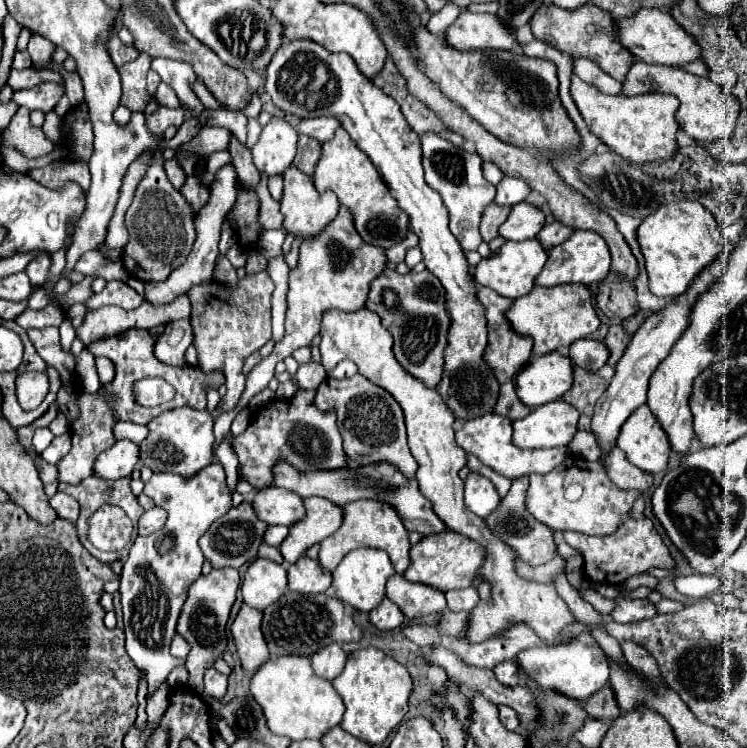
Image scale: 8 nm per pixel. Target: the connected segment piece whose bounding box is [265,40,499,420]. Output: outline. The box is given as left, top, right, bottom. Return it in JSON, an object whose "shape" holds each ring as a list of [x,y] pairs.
{"shape":[[[309,40],[285,42],[279,52],[275,52],[271,64],[267,66],[265,88],[273,104],[283,112],[299,118],[335,116],[353,142],[371,158],[377,172],[387,182],[389,192],[409,214],[409,224],[419,236],[419,248],[427,270],[431,270],[445,288],[445,308],[451,324],[447,332],[447,348],[443,352],[443,374],[437,390],[457,420],[475,420],[491,414],[497,404],[499,382],[483,358],[487,348],[485,310],[477,298],[477,284],[473,282],[469,262],[459,242],[447,228],[449,212],[443,206],[441,196],[423,180],[421,140],[415,132],[411,132],[399,104],[381,88],[375,88],[375,84],[359,72],[351,56],[327,52],[323,46]]]}

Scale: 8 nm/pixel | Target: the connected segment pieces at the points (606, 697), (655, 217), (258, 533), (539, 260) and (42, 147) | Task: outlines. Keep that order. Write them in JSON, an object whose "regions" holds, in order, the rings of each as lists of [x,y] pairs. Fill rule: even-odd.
{"regions":[[[[605,684],[599,692],[595,692],[587,702],[585,702],[585,712],[591,716],[591,718],[597,718],[597,720],[603,720],[603,722],[613,722],[621,710],[615,702],[615,696],[613,696],[613,690],[609,684]]],[[[691,200],[663,204],[663,208],[651,212],[639,224],[637,240],[645,258],[649,290],[661,298],[683,294],[695,276],[723,250],[723,236],[717,230],[715,218],[699,202]]],[[[241,502],[237,508],[231,508],[225,516],[215,520],[211,528],[203,534],[199,540],[201,550],[205,554],[205,560],[211,562],[213,568],[241,568],[247,562],[253,562],[257,558],[257,548],[263,542],[263,532],[267,530],[267,524],[261,522],[249,502]]],[[[533,238],[533,240],[523,240],[523,242],[505,242],[499,250],[491,252],[489,258],[483,258],[475,266],[473,276],[475,276],[477,284],[495,290],[499,296],[517,300],[519,296],[525,296],[533,290],[535,276],[541,272],[545,262],[547,262],[547,252],[539,244],[539,240]]],[[[21,108],[15,118],[11,120],[3,142],[7,142],[7,146],[19,150],[25,158],[39,158],[45,154],[51,154],[57,144],[51,142],[41,128],[31,126],[29,122],[30,111],[27,108]]]]}

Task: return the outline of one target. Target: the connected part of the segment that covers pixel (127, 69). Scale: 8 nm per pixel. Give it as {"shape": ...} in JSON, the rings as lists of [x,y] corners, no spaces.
{"shape":[[[139,54],[137,60],[119,68],[119,76],[123,84],[121,106],[127,106],[131,112],[143,112],[149,102],[149,92],[145,86],[149,64],[151,64],[151,56]]]}

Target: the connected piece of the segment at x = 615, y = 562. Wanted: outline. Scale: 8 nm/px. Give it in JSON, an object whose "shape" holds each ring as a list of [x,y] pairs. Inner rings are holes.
{"shape":[[[627,518],[621,526],[607,536],[587,536],[579,532],[565,532],[565,542],[581,552],[585,560],[585,576],[597,584],[623,584],[629,576],[647,572],[649,568],[673,568],[675,560],[671,558],[667,546],[663,544],[661,536],[657,534],[653,522],[649,518]]]}

